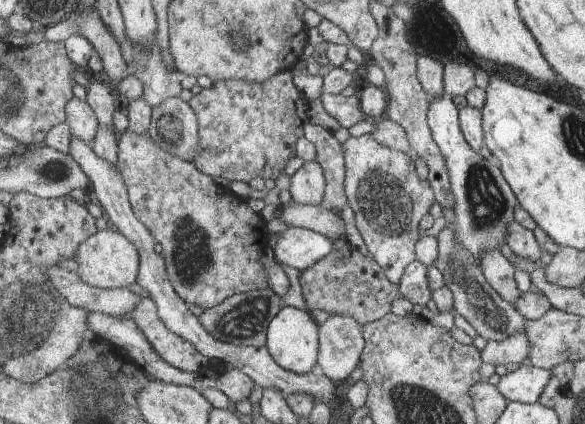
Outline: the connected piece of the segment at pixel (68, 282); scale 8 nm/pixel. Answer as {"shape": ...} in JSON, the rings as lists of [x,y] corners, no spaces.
{"shape":[[[52,265],[46,270],[47,278],[59,294],[70,304],[84,308],[87,312],[128,317],[142,302],[142,296],[128,288],[101,289],[93,287],[80,278],[75,271]]]}

